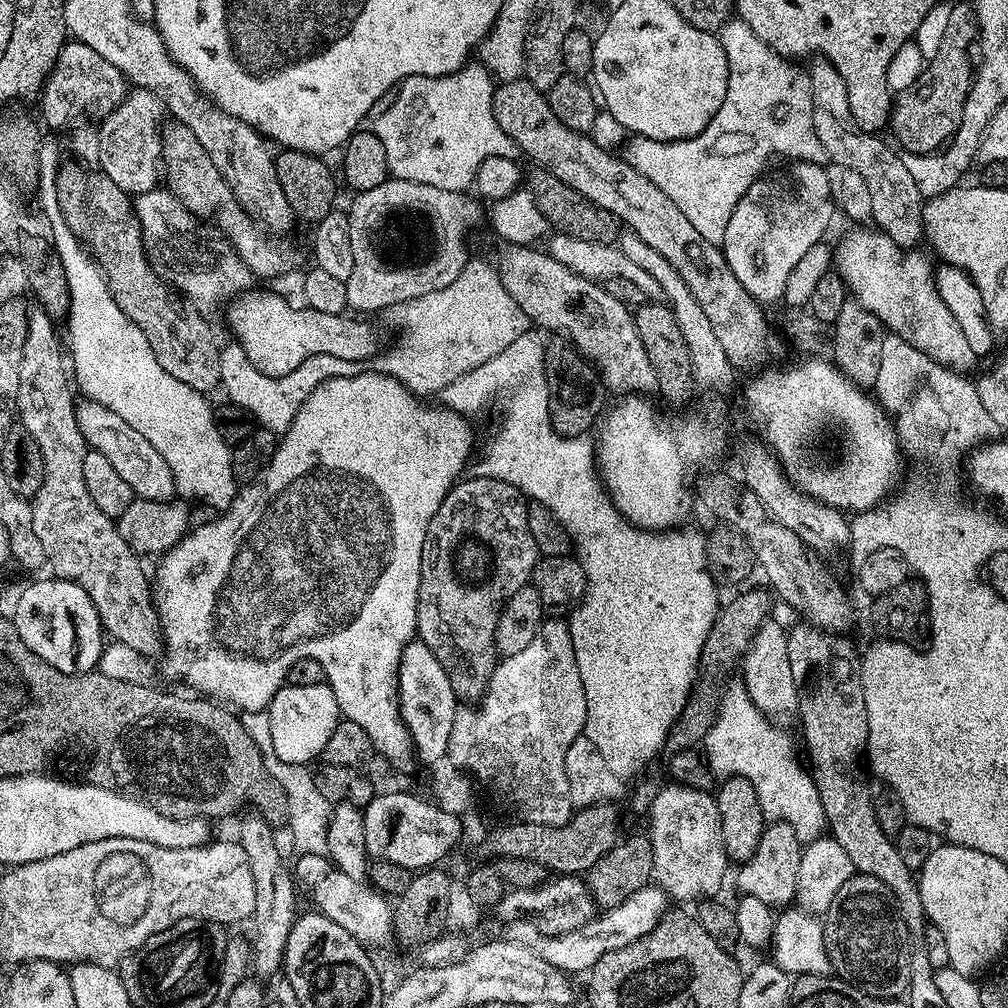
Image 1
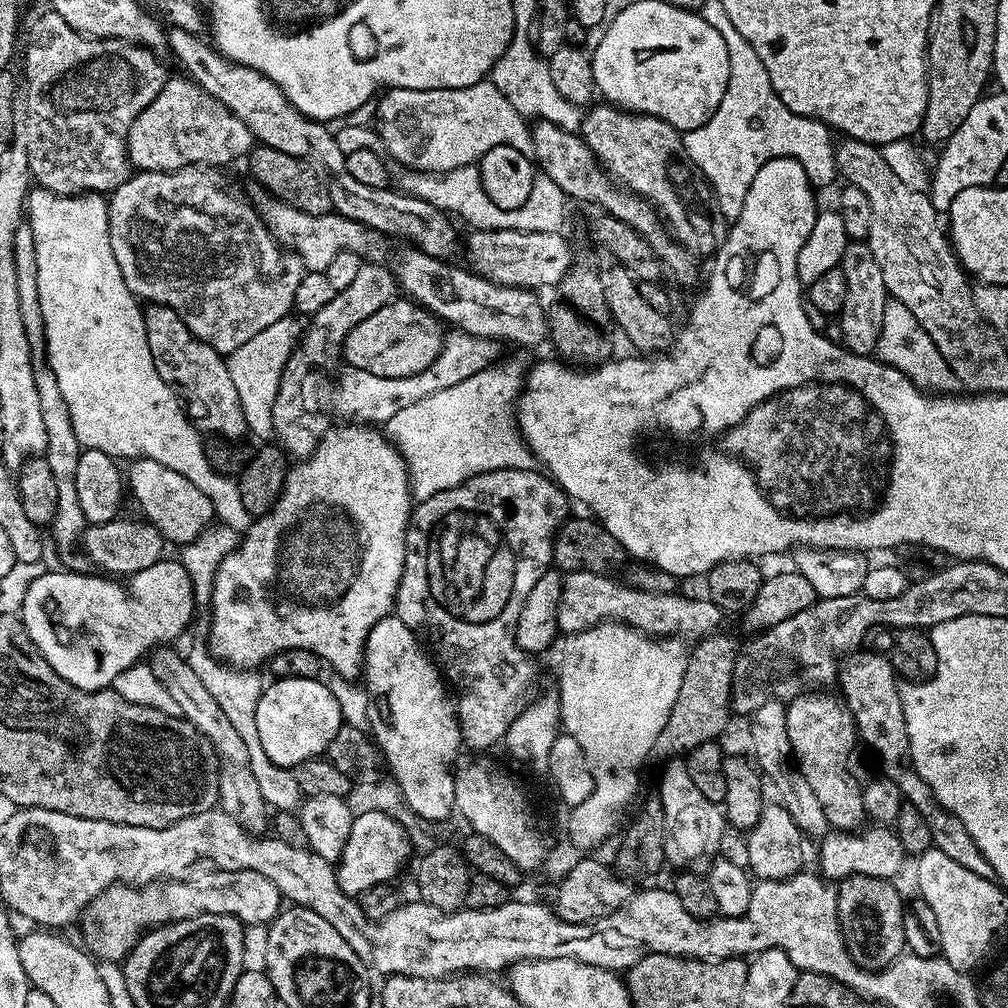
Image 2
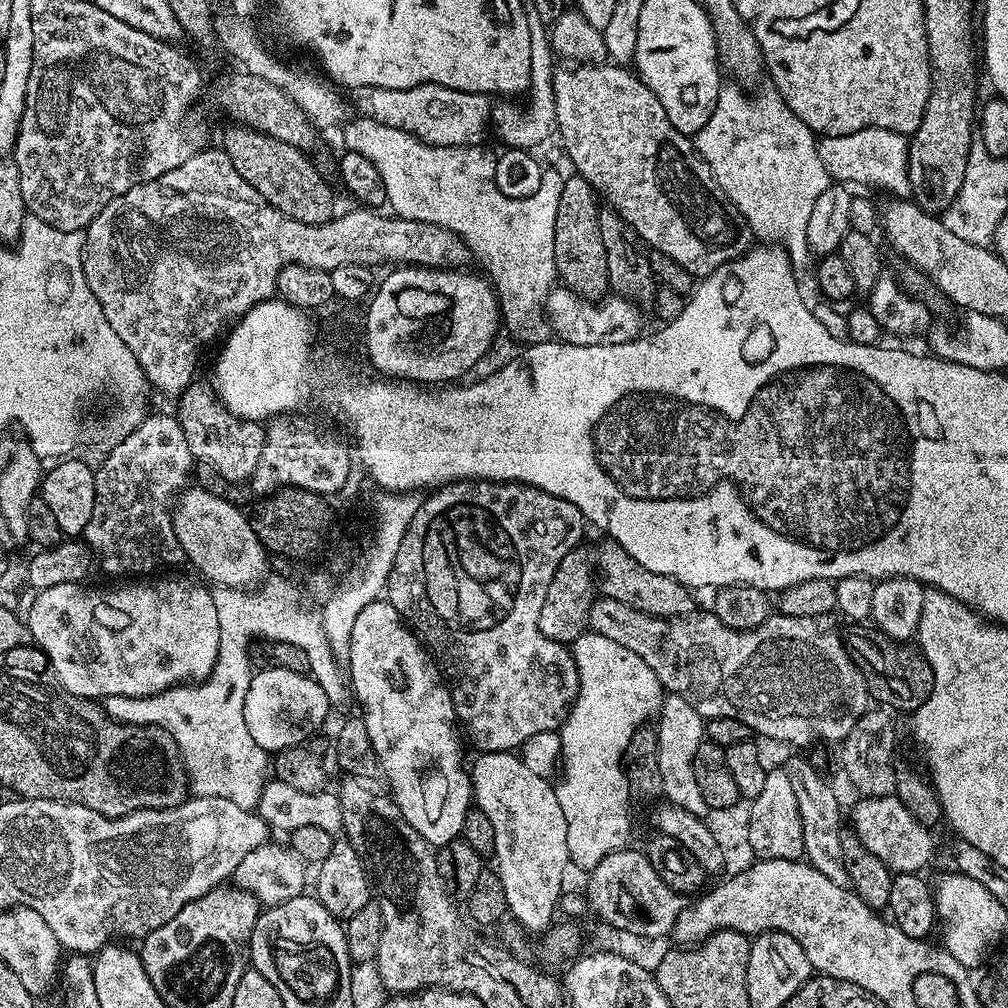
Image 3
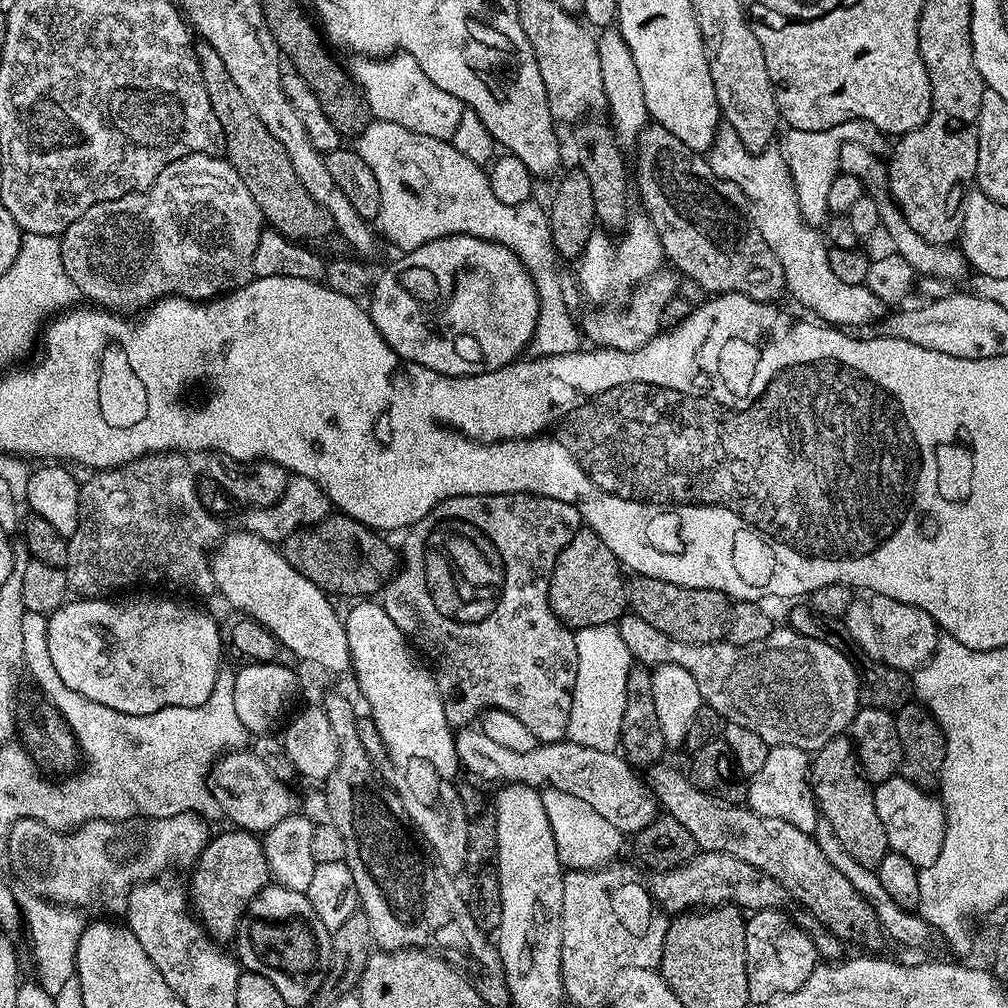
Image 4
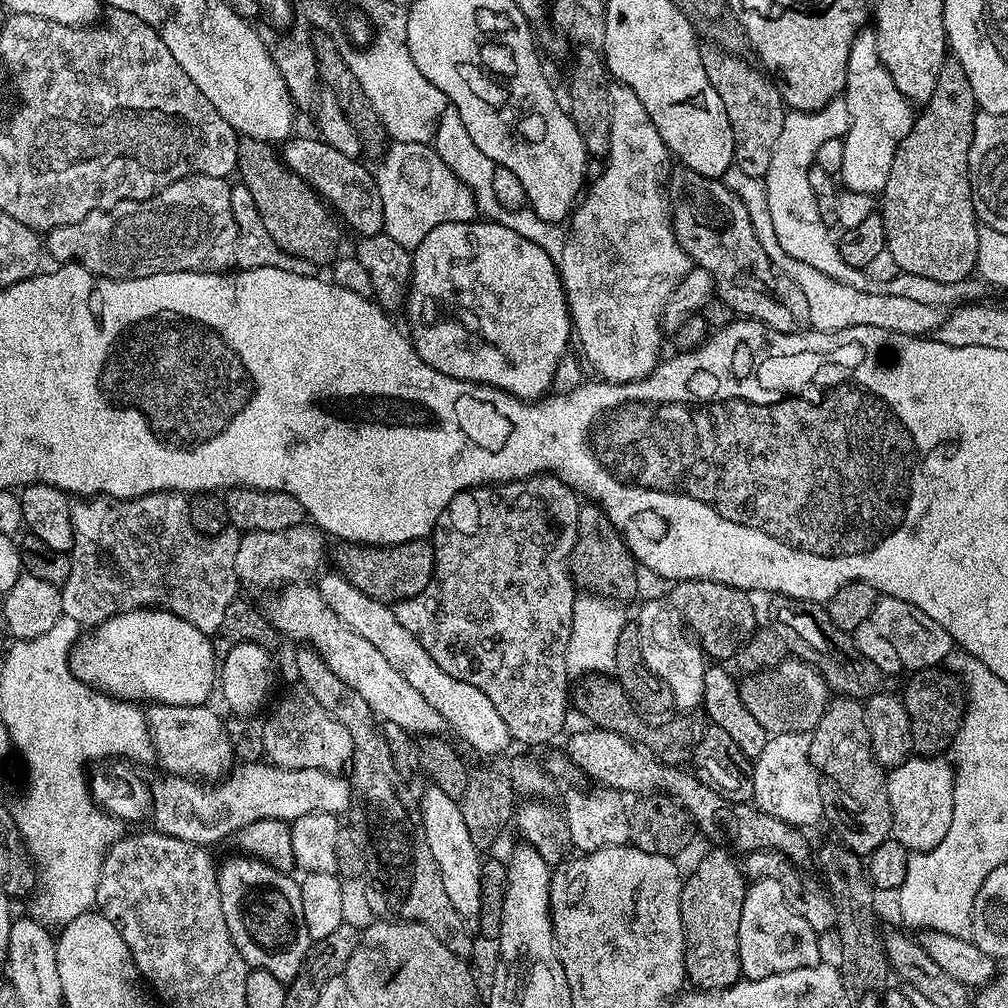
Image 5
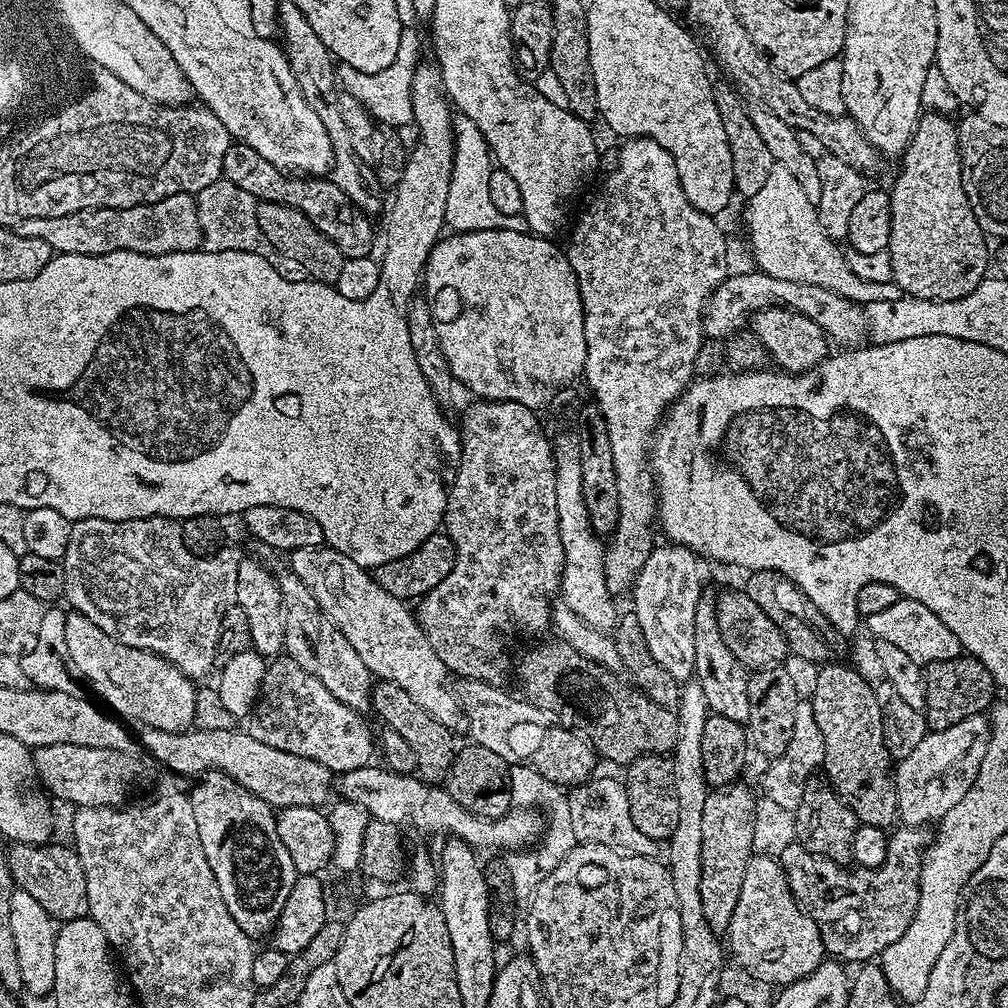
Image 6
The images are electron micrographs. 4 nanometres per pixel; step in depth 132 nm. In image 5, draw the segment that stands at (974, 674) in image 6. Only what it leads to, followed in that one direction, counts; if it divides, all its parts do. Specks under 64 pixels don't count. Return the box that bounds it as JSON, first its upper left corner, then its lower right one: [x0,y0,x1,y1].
[902,667,966,756]

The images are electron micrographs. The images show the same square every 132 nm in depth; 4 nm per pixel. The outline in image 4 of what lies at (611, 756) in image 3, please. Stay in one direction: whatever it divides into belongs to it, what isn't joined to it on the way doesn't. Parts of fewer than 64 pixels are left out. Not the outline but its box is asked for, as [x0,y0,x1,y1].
[543,625,634,872]

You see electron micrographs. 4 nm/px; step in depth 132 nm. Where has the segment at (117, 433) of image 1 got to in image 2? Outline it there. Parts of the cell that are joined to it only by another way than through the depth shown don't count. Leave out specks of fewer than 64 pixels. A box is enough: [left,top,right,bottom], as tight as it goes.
[126,458,214,546]

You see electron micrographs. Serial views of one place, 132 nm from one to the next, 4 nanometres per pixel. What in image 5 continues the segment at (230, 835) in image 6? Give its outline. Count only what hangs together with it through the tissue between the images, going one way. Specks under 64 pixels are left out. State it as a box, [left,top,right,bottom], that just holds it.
[216,855,314,981]

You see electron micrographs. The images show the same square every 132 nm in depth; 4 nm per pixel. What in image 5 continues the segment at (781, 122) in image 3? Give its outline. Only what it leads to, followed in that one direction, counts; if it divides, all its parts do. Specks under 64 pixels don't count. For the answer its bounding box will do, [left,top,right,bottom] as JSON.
[722,167,945,336]

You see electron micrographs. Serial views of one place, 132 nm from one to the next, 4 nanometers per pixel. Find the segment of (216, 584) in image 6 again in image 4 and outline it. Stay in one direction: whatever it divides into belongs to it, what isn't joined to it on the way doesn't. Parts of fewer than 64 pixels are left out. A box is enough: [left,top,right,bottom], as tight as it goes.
[66,452,226,598]

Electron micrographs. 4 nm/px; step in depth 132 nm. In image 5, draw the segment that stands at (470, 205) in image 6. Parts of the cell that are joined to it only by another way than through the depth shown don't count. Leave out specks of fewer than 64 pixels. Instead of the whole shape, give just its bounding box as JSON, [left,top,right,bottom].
[432,104,567,259]

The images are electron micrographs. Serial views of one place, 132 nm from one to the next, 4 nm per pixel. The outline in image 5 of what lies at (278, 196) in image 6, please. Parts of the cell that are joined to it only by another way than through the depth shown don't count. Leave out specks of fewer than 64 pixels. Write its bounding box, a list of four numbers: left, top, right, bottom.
[282,134,383,237]

